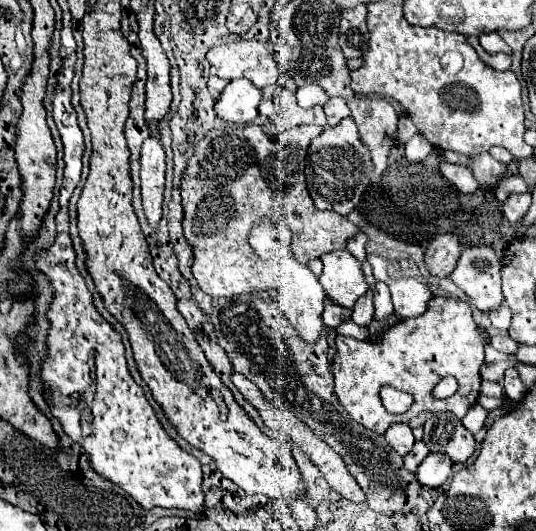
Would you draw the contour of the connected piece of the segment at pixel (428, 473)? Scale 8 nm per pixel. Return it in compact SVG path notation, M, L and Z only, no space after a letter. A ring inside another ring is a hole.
M428 454L422 464L418 466L416 470L416 478L422 486L428 486L428 488L440 488L446 478L450 476L450 468L452 468L452 462L450 458L446 458L446 454Z

